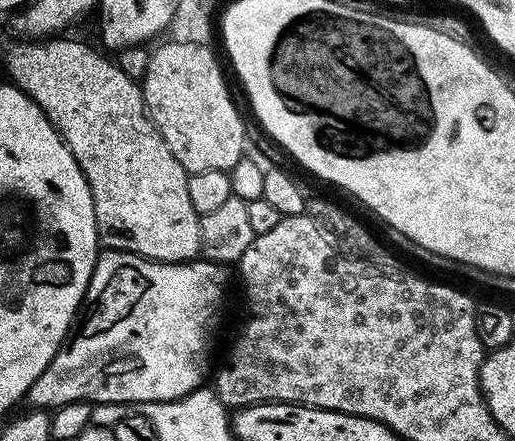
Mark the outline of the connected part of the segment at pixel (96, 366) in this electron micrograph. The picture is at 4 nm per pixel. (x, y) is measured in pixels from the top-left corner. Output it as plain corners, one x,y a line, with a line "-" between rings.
105,249
97,256
97,264
93,270
93,276
89,282
89,288
85,294
83,304
84,317
78,318
71,328
71,334
62,343
55,357
43,369
43,373
31,385
26,393
24,402
33,409
56,409
83,401
84,403
145,403
145,402
171,402
173,399
182,399
192,391
198,390
201,383
201,363
209,359
209,346
213,343
213,334
217,331
217,322
221,319
221,302
225,299
225,271
220,262
204,263
204,258
198,257
188,263
156,263
153,259
145,259
130,251
114,251

